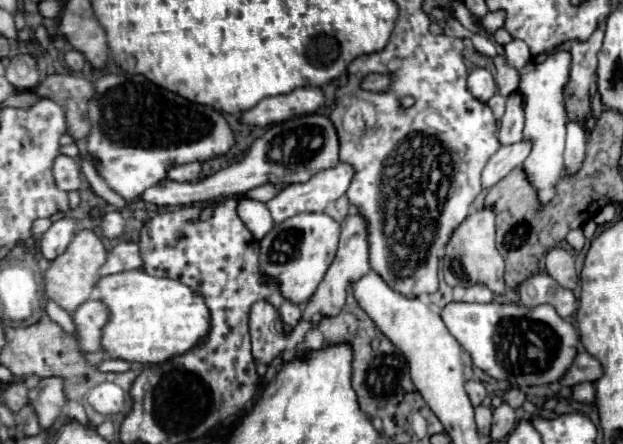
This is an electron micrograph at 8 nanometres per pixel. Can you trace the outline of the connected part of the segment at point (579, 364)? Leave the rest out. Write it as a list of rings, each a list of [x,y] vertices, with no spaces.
[[[584,349],[576,355],[570,371],[566,373],[566,377],[560,381],[566,387],[574,387],[578,383],[594,383],[602,377],[602,365],[598,359],[594,359],[590,353],[586,353]]]

